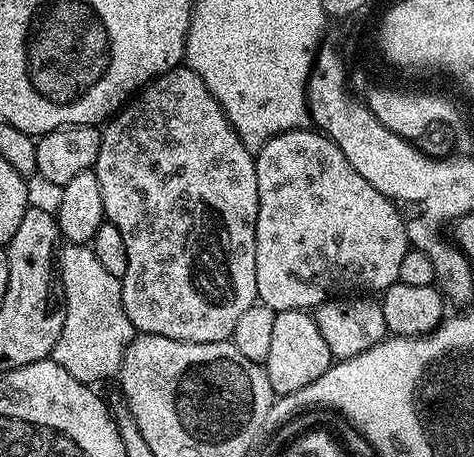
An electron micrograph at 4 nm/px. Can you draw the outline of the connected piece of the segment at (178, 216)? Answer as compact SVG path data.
M186 66L172 68L164 76L156 76L134 98L106 121L102 129L101 150L93 169L97 182L101 186L101 202L106 223L121 230L125 238L125 254L129 254L129 266L121 277L123 285L123 305L129 322L136 333L144 336L164 336L174 340L184 340L200 344L201 342L221 342L231 340L234 326L245 310L257 304L257 242L255 241L255 223L257 222L257 170L252 149L239 137L221 106L209 94L205 82L195 71Z

